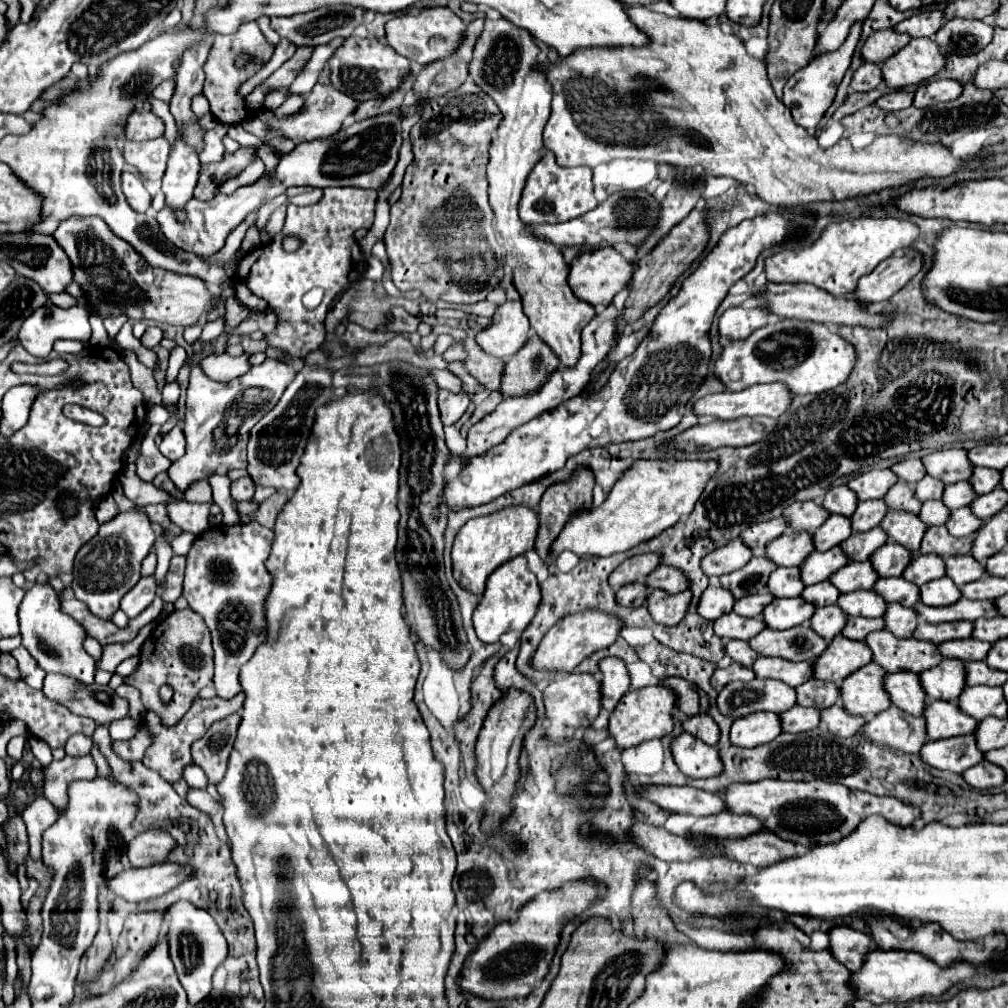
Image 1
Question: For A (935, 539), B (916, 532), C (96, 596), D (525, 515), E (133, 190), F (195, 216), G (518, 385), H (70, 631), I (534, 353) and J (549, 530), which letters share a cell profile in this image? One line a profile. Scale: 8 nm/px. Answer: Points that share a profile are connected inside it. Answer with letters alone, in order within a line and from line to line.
A
B
C
D
E
F
G I
H
J

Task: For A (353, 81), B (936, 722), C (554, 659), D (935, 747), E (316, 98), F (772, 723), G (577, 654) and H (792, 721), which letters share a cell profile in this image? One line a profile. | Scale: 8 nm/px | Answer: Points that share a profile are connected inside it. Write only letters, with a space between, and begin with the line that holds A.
A
B
C G
D
E
F
H

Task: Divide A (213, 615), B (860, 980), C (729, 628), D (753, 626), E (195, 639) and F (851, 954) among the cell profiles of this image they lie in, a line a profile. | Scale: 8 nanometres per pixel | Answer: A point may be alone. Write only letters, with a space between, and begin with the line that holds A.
A
B
C D
E
F

